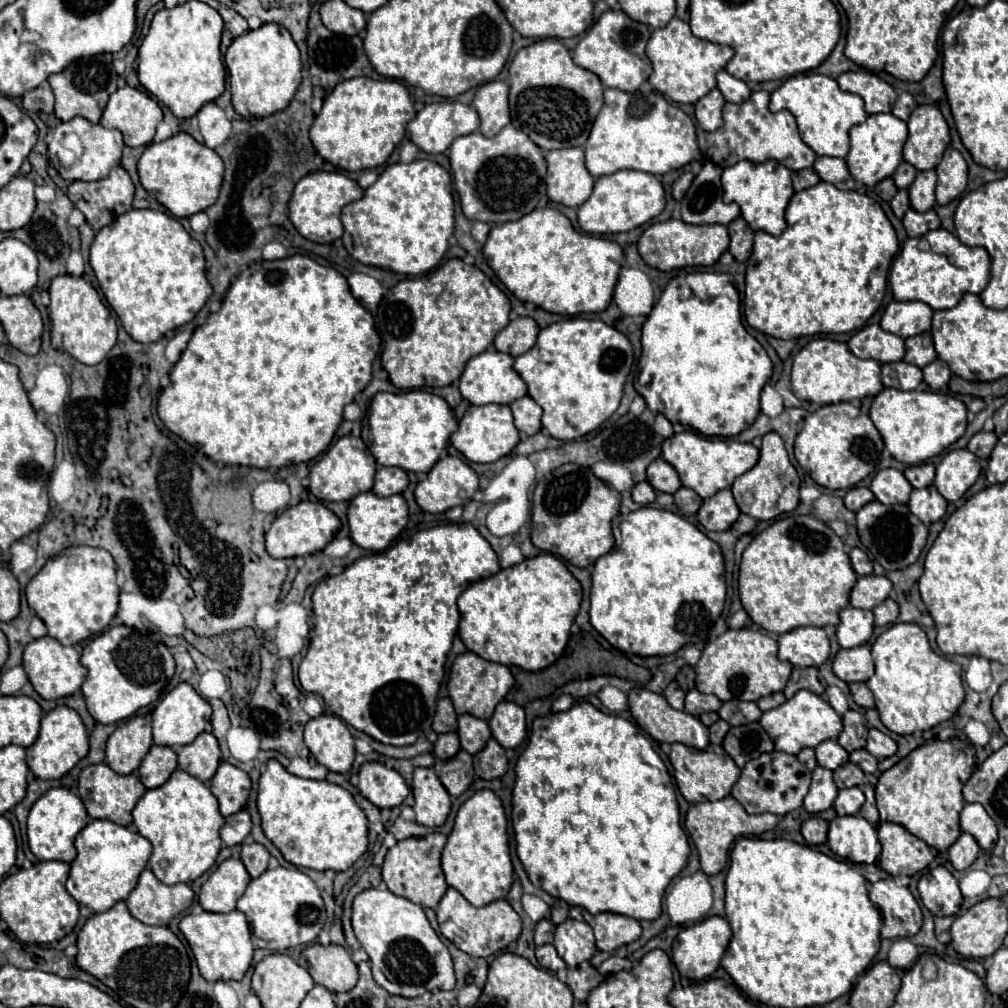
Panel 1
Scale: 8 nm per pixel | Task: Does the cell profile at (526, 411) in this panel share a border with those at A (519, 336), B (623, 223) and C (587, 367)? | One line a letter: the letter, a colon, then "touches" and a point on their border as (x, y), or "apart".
A: apart
B: apart
C: touches (539, 407)

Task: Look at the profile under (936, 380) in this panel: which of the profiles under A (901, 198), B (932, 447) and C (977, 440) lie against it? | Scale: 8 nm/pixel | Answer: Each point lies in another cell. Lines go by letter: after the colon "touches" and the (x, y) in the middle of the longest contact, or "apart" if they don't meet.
A: apart
B: touches (934, 390)
C: apart

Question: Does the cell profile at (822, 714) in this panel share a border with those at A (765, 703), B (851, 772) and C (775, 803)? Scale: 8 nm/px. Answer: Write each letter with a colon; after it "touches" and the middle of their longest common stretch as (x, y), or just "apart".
A: touches (775, 707)
B: apart
C: touches (785, 752)

